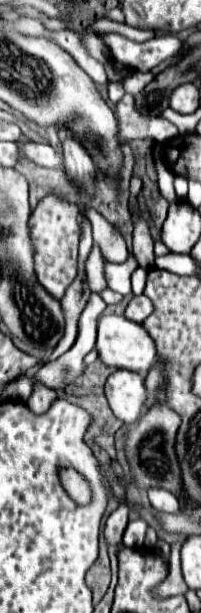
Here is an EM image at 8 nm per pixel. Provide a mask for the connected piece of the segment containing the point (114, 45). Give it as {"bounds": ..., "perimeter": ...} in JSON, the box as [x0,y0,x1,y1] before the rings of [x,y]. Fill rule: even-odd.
{"bounds":[101,32,181,72],"perimeter":[[[101,32],[101,38],[105,46],[111,50],[111,56],[115,62],[123,64],[127,70],[137,70],[137,72],[149,72],[155,66],[159,66],[163,60],[171,58],[181,50],[181,40],[165,34],[165,36],[155,36],[153,40],[147,42],[133,42],[117,32]]]}

